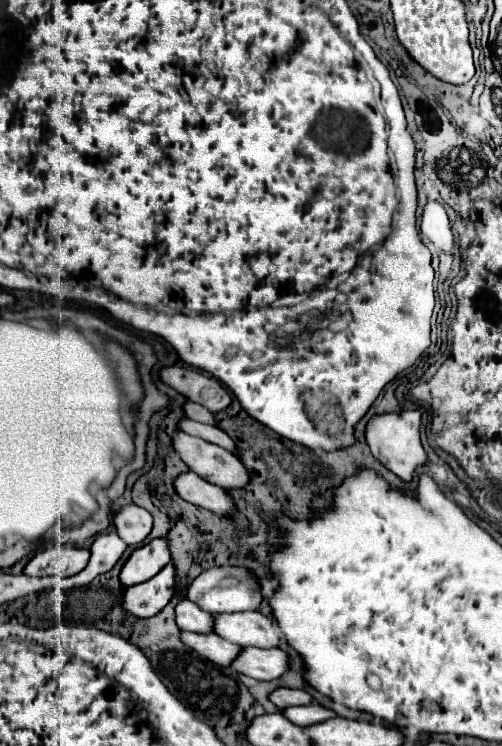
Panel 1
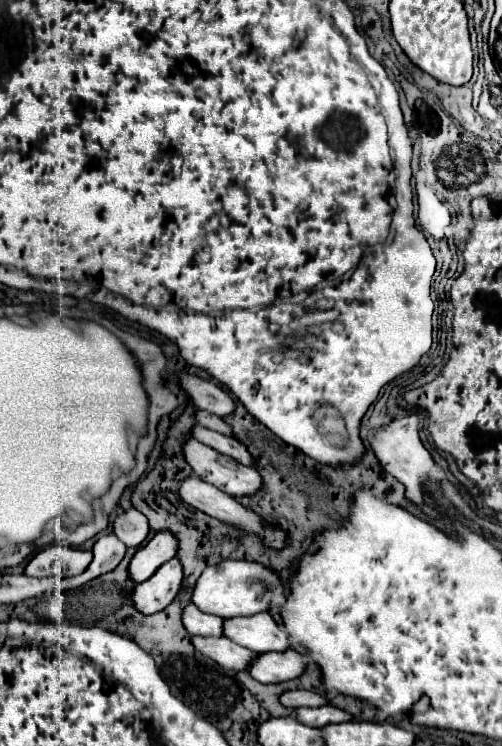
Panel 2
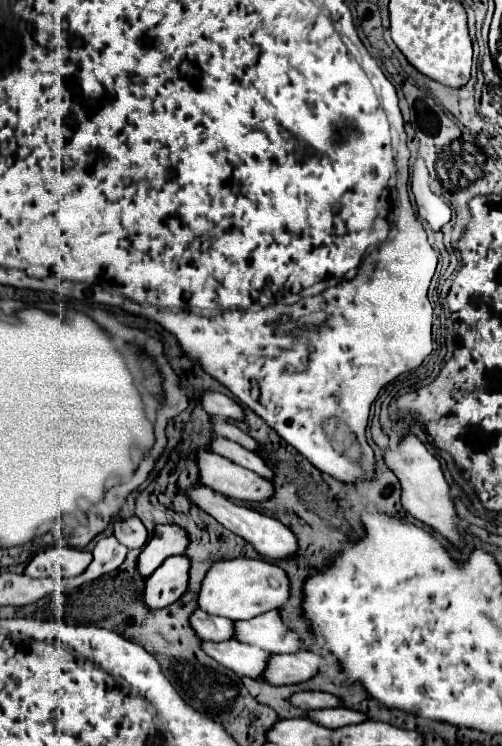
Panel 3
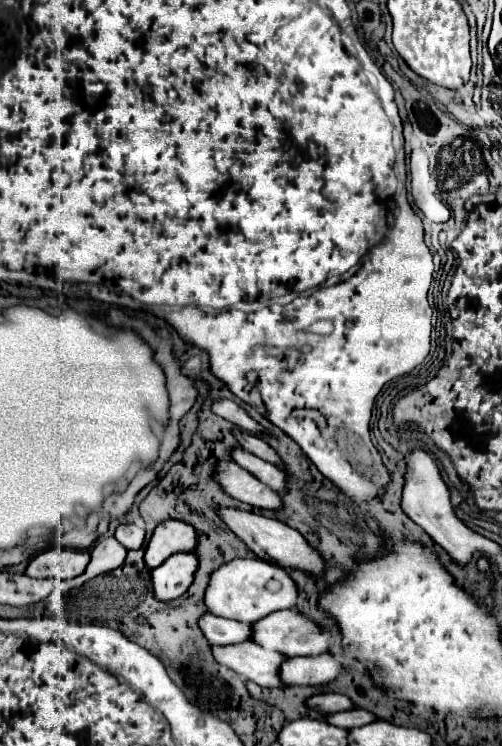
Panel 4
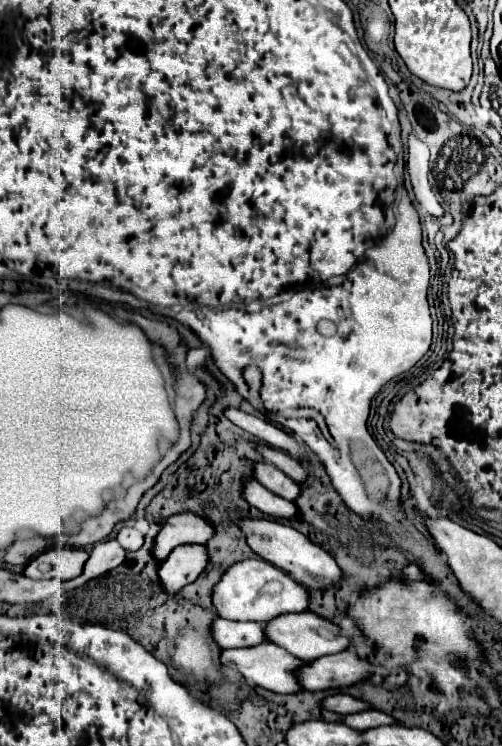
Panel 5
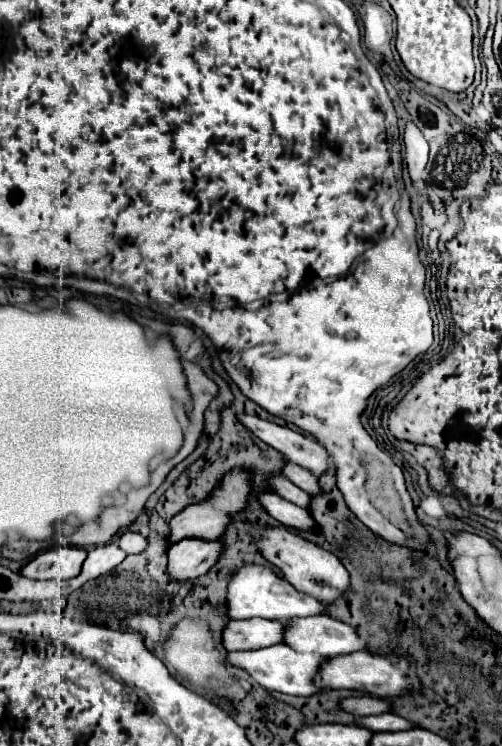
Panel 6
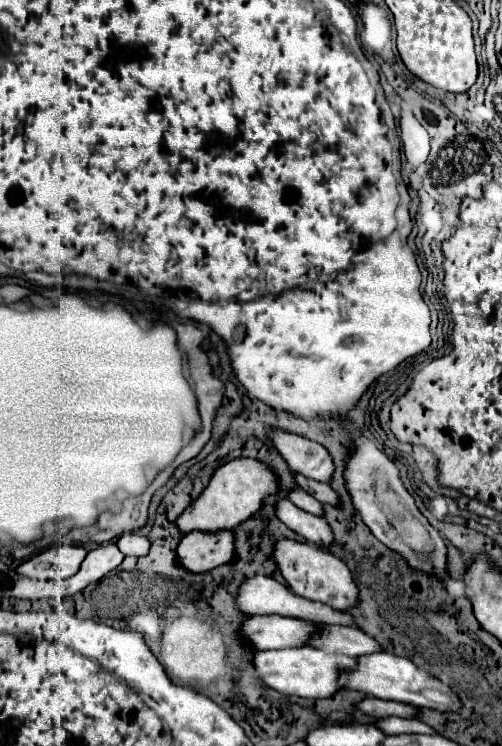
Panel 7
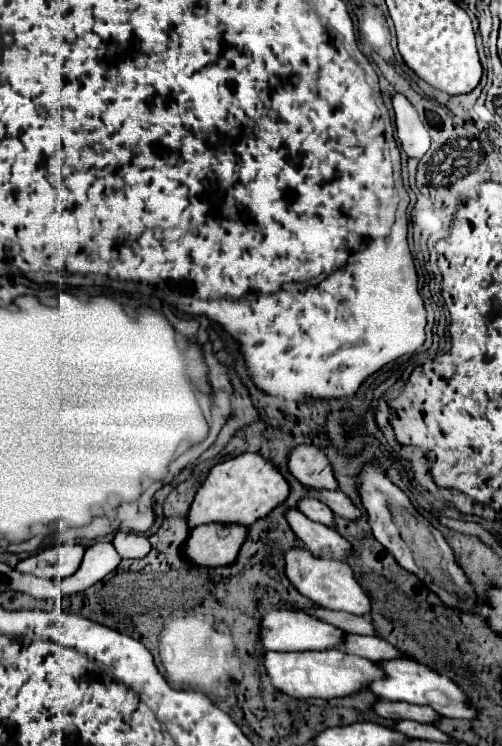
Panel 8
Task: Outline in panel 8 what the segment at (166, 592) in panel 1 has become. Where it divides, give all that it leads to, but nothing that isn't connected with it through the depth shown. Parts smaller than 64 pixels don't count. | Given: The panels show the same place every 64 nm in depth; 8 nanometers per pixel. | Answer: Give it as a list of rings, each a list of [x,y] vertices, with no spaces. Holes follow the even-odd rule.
[[[204,524],[190,530],[184,554],[196,566],[226,566],[238,556],[246,538],[246,528],[238,524]]]

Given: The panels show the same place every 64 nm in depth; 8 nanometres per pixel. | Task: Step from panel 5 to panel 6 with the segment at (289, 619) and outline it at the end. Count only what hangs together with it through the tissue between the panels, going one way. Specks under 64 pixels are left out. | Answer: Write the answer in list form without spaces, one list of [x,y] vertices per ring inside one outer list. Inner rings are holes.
[[[326,614],[286,620],[284,644],[296,652],[312,652],[324,658],[350,654],[366,646],[348,624]]]

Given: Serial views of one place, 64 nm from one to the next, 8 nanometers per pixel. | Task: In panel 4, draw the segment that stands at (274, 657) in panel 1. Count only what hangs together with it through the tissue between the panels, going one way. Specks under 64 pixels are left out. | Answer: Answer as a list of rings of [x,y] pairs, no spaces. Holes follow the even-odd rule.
[[[332,654],[292,656],[280,664],[280,682],[294,684],[326,684],[340,674],[340,662]]]

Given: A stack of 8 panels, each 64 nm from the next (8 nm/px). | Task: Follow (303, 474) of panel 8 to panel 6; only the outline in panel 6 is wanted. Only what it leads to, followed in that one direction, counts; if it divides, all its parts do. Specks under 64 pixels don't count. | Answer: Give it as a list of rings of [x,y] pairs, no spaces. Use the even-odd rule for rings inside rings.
[[[238,414],[236,416],[242,426],[246,426],[254,436],[258,436],[268,446],[282,452],[282,456],[294,464],[300,464],[302,468],[308,468],[312,474],[320,476],[328,468],[328,454],[326,450],[316,444],[314,440],[302,436],[300,432],[294,432],[286,426],[278,426],[268,420],[260,420],[256,416]]]

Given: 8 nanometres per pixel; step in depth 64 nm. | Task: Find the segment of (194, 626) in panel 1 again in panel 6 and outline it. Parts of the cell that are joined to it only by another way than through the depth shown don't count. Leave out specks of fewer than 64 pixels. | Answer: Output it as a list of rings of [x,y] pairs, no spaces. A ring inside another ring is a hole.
[[[230,620],[222,632],[226,650],[258,650],[272,644],[282,644],[286,624],[282,620]]]

